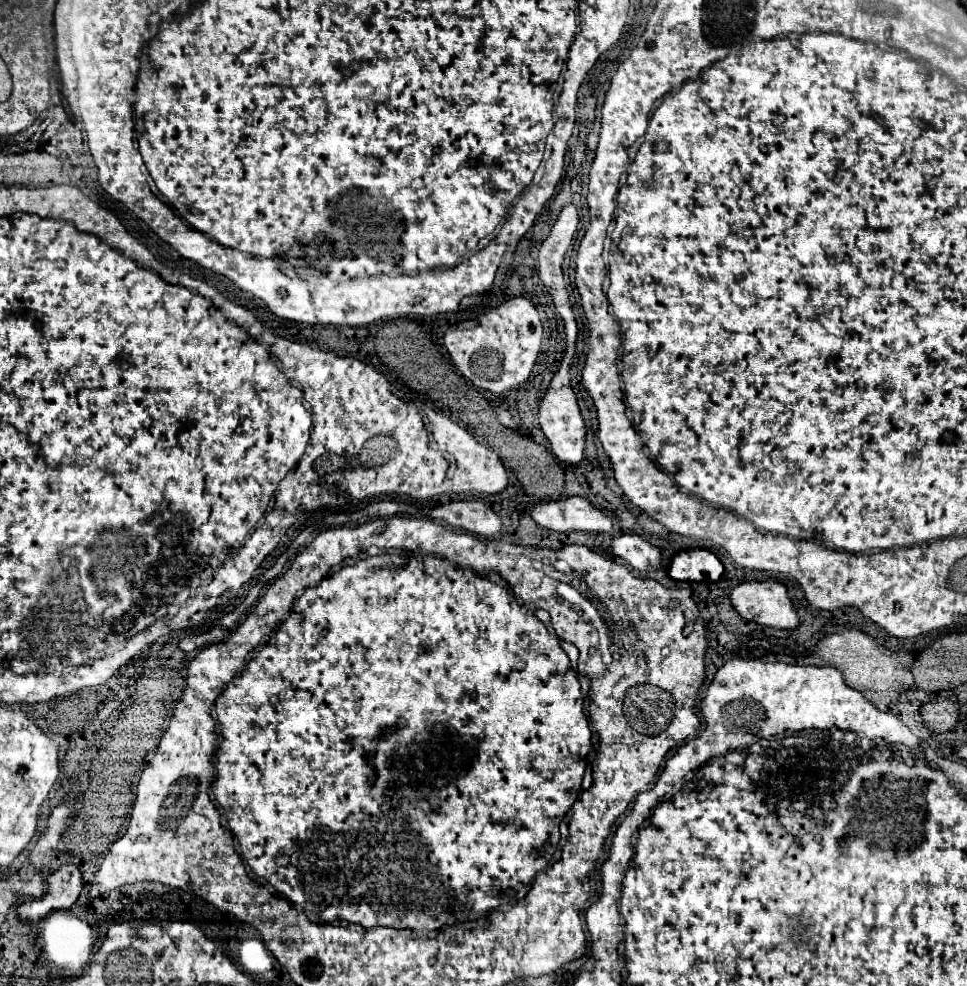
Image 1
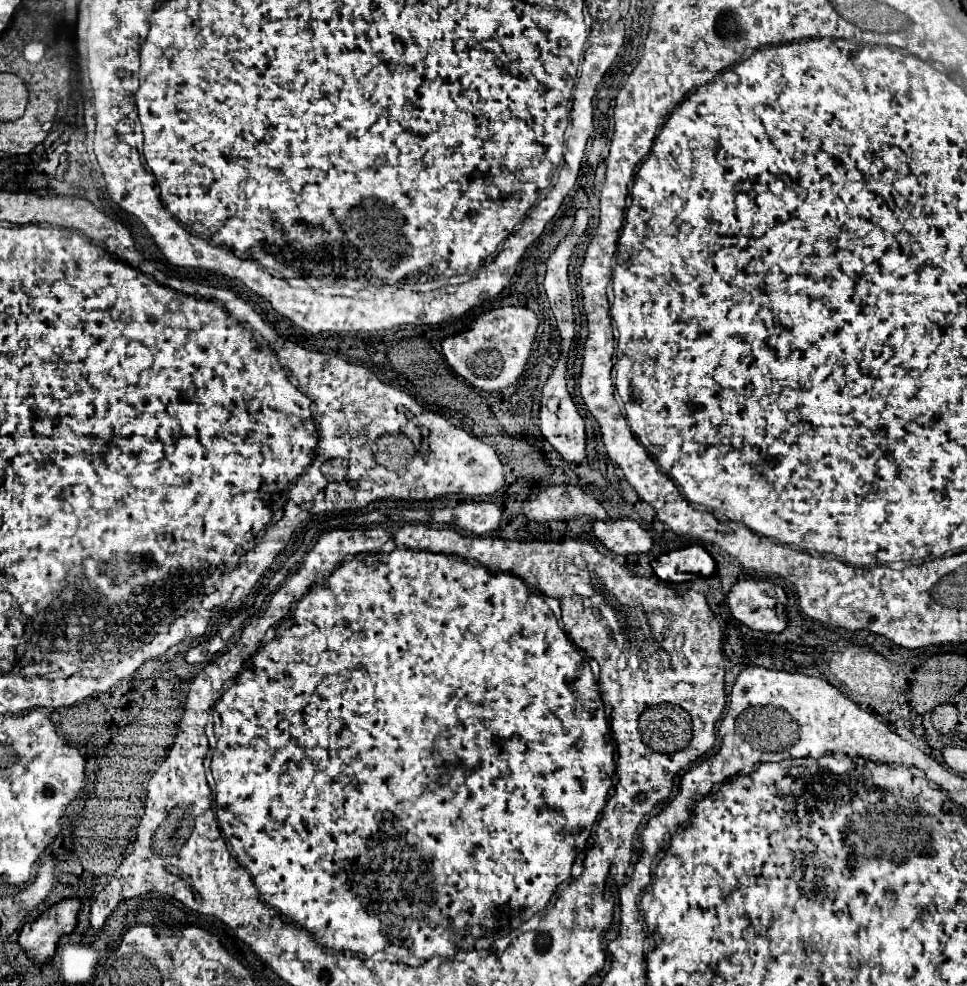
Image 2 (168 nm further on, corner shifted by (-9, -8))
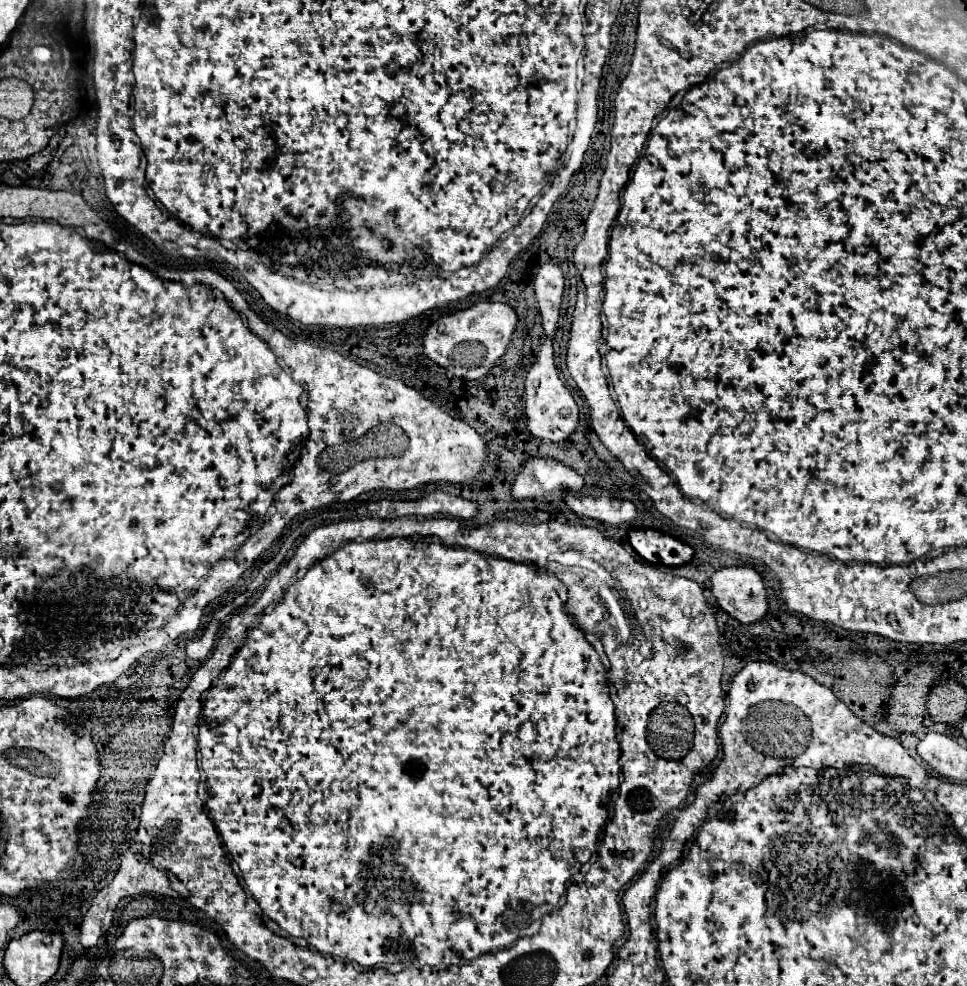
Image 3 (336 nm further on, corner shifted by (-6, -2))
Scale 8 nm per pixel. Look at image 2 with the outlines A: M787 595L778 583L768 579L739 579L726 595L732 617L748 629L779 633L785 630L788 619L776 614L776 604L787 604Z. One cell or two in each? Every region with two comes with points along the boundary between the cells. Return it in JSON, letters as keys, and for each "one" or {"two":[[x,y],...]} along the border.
{"A":"one"}

